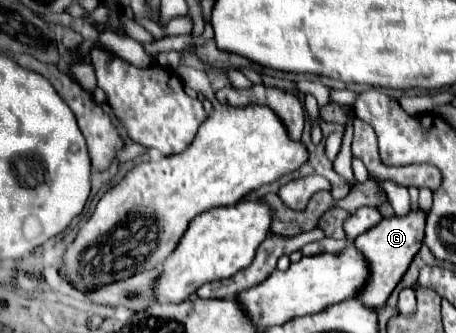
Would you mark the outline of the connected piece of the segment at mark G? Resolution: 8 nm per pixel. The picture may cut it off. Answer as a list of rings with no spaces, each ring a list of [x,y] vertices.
[[[421,210],[411,212],[403,218],[401,216],[385,218],[375,228],[369,228],[367,232],[359,234],[353,242],[353,246],[359,248],[359,252],[363,252],[363,258],[367,260],[367,264],[371,268],[371,276],[367,276],[367,284],[363,284],[363,292],[359,292],[359,296],[355,296],[355,298],[363,300],[363,304],[367,304],[367,308],[385,306],[385,300],[389,298],[389,294],[393,292],[393,288],[397,286],[397,282],[409,268],[409,262],[421,248],[423,236],[425,236],[425,214]]]

